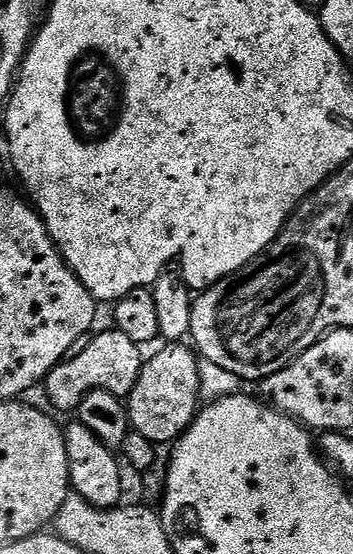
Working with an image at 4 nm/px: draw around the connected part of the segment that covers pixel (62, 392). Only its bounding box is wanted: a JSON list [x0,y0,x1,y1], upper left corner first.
[47,328,145,411]

